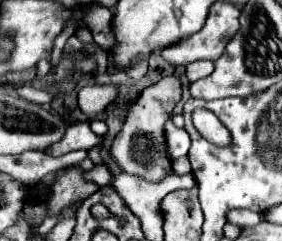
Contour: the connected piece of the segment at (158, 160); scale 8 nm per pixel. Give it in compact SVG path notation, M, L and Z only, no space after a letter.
M173 75L159 79L155 85L141 91L141 95L129 103L127 117L113 139L111 145L111 159L121 167L121 171L139 175L147 181L159 181L163 175L169 175L173 171L173 163L167 153L167 141L165 141L165 123L171 119L173 107L181 101L181 81Z

